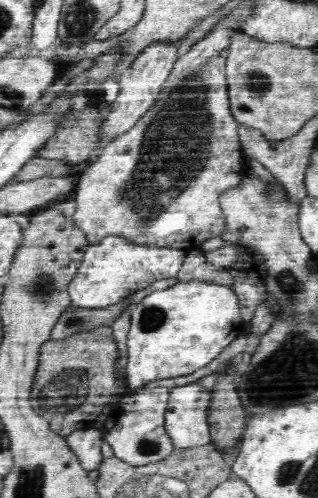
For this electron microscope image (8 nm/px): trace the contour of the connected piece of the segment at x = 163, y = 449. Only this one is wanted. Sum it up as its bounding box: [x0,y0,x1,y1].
[102,387,175,466]

